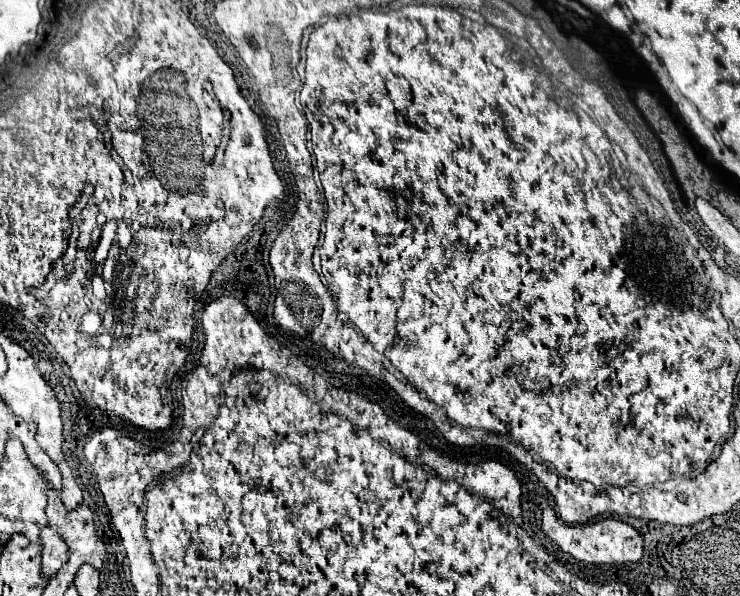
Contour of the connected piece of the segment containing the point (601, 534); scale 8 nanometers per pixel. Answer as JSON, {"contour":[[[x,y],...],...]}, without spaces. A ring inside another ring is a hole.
{"contour":[[[553,508],[543,510],[541,518],[543,530],[561,546],[563,552],[571,554],[573,558],[585,562],[585,564],[627,564],[627,562],[639,562],[643,558],[643,538],[641,534],[629,526],[627,522],[605,518],[595,524],[565,524],[557,518]]]}

